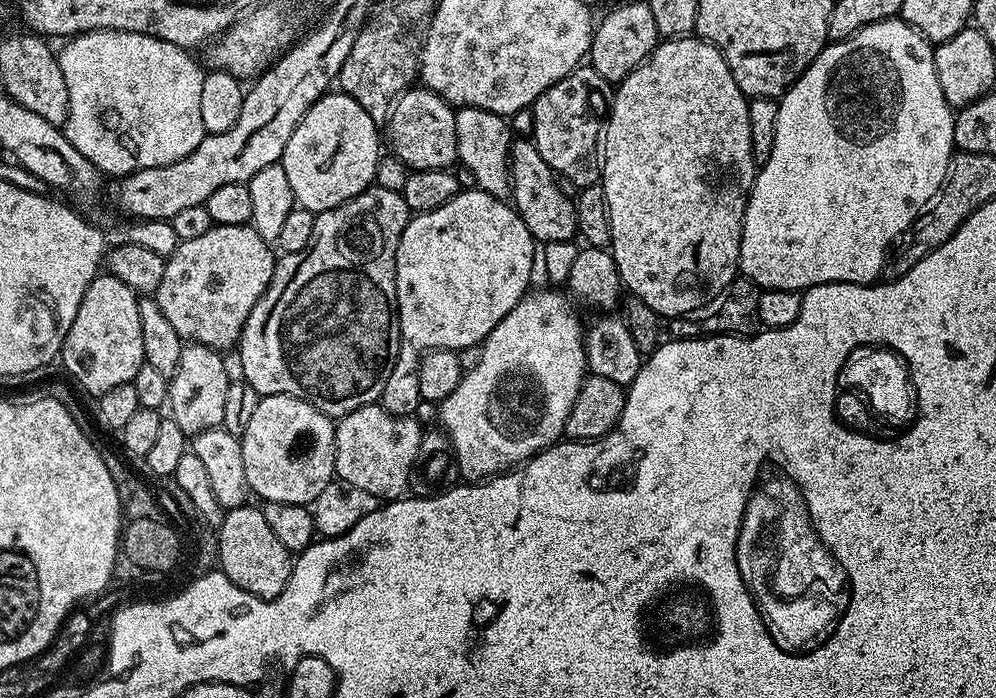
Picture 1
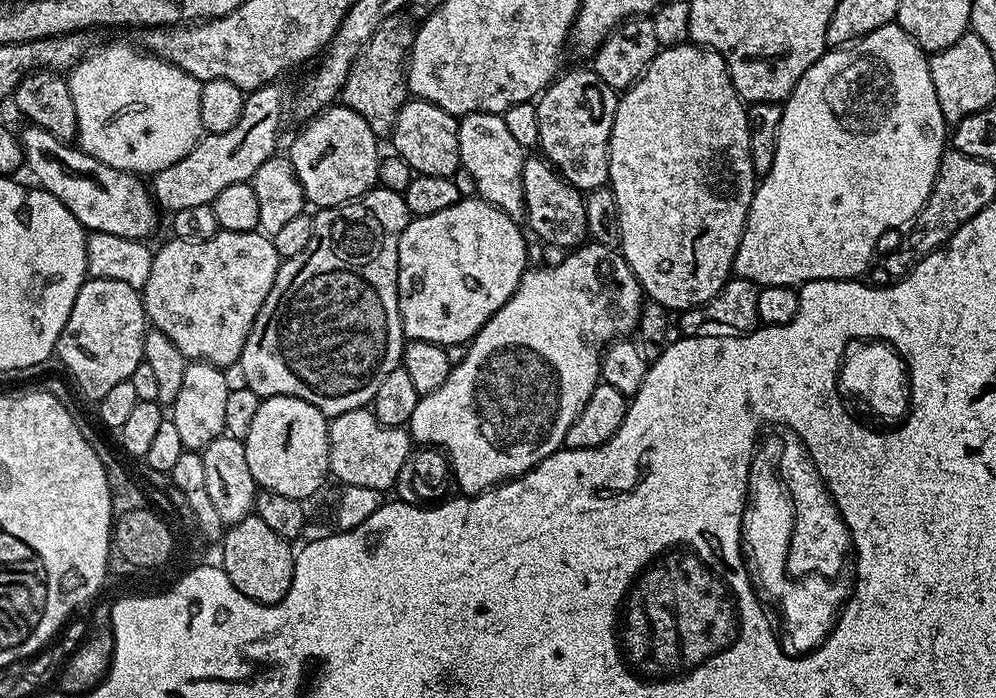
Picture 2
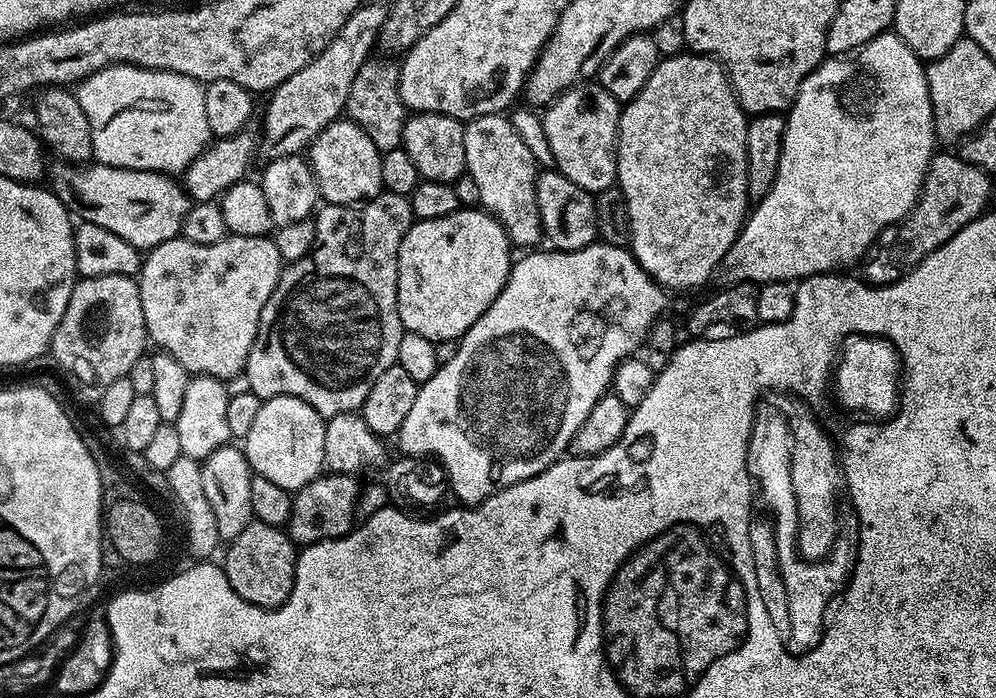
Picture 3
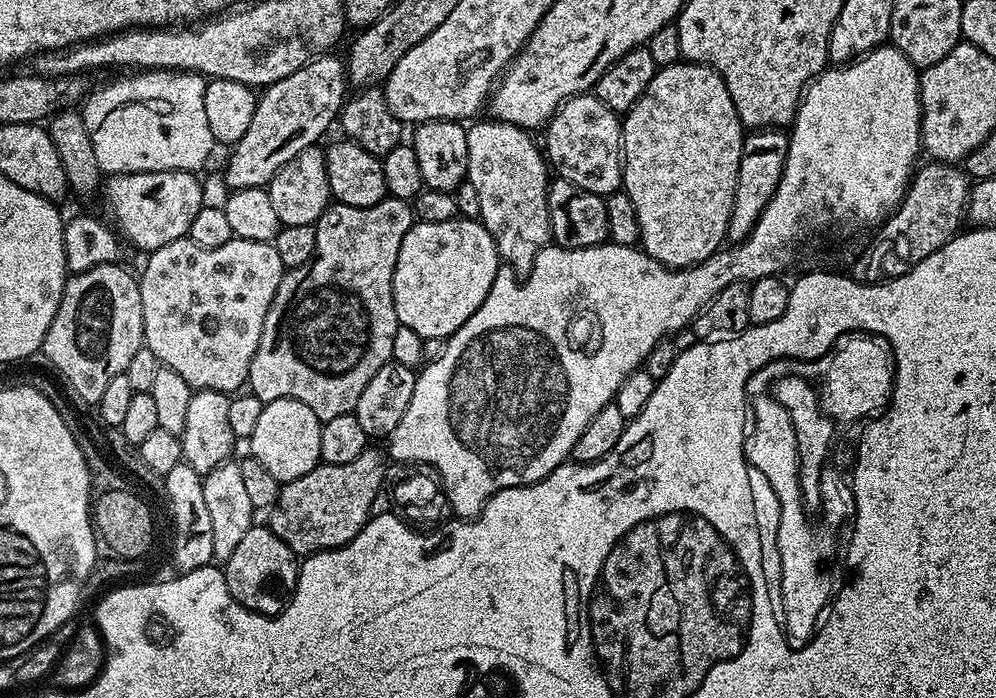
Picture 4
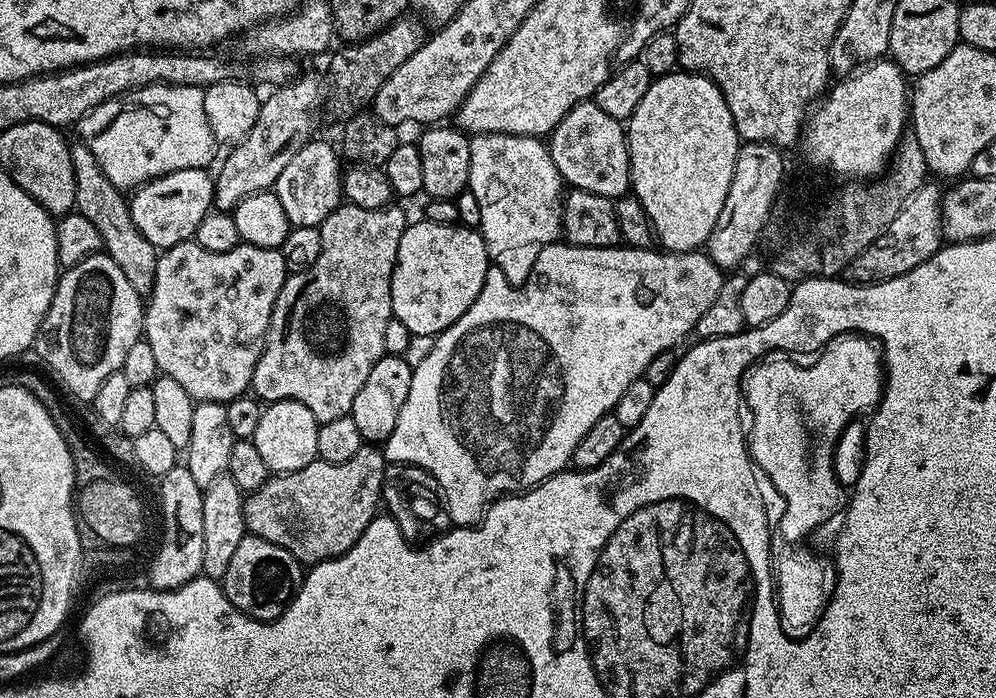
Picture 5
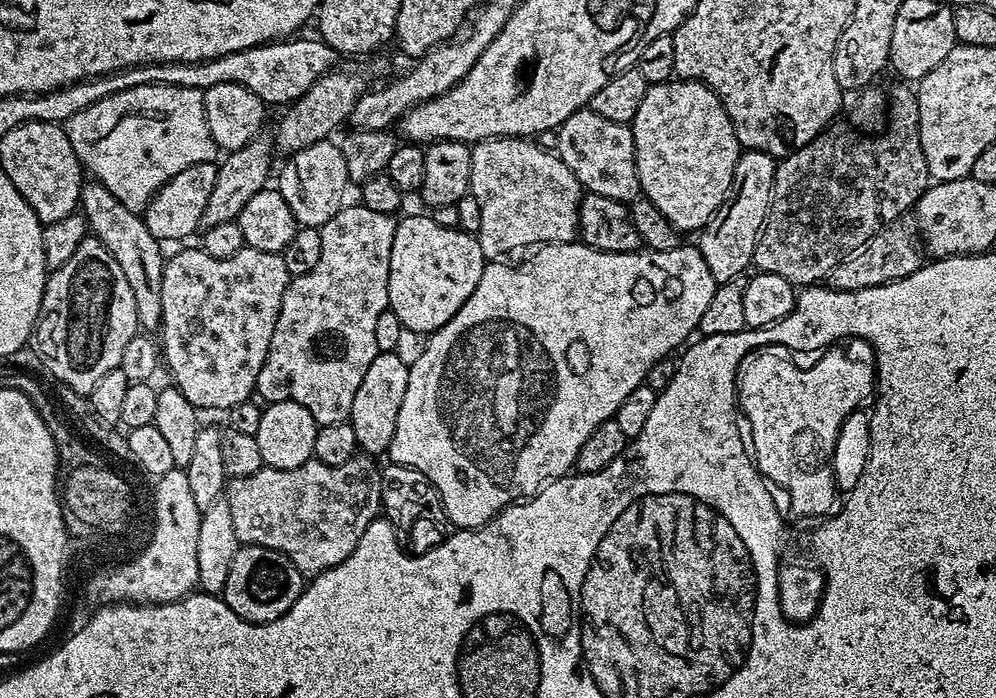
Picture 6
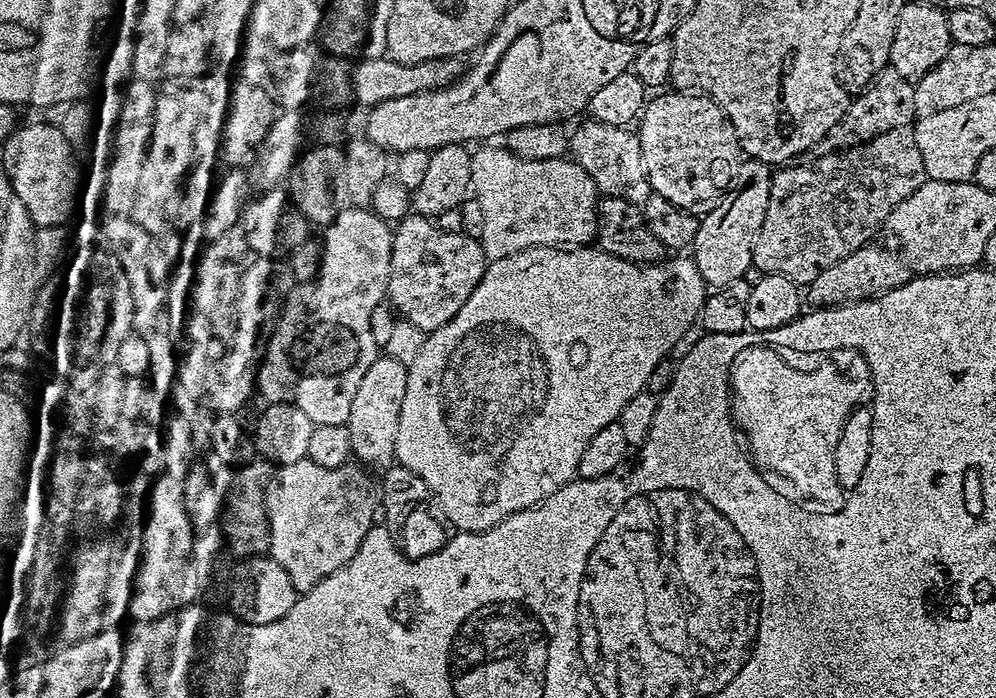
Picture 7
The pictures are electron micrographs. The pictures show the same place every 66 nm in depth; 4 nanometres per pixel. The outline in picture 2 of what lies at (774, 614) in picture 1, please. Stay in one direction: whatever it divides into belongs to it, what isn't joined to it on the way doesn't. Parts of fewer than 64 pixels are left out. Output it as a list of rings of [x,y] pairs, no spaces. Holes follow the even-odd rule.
[[[761,439],[752,454],[748,471],[748,502],[744,505],[740,531],[740,551],[744,554],[755,587],[776,603],[784,619],[784,651],[789,654],[807,654],[819,648],[836,627],[846,592],[835,584],[835,579],[827,576],[793,578],[789,575],[787,552],[790,550],[793,512],[791,498],[777,468],[781,449],[781,442]]]

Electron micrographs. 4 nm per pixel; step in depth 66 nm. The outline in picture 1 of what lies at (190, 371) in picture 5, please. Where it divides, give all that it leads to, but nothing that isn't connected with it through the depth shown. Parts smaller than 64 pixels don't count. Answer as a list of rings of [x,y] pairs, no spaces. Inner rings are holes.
[[[251,223],[239,224],[238,226],[213,224],[212,228],[206,230],[206,234],[201,234],[199,238],[179,241],[174,252],[166,257],[164,269],[162,270],[162,282],[158,282],[158,286],[154,293],[154,299],[158,302],[158,310],[162,310],[162,314],[166,314],[166,318],[170,321],[170,326],[174,326],[174,330],[178,330],[181,341],[204,344],[207,348],[214,348],[217,350],[225,350],[224,348],[235,349],[240,343],[240,335],[244,329],[246,318],[250,318],[250,310],[254,310],[258,298],[262,298],[262,294],[270,286],[270,278],[276,269],[277,259],[278,256],[274,251],[273,245],[269,243],[269,241],[264,240],[262,234],[258,234],[253,230]]]

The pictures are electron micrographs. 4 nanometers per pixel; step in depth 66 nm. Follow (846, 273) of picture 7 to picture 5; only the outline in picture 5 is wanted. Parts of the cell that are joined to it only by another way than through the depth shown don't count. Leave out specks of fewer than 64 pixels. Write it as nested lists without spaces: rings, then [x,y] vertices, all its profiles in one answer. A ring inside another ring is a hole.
[[[925,182],[902,206],[902,210],[890,222],[890,226],[869,248],[862,250],[858,258],[848,265],[846,272],[855,283],[881,284],[895,276],[914,270],[914,266],[922,266],[942,246],[940,231],[940,202],[942,188],[933,182]]]

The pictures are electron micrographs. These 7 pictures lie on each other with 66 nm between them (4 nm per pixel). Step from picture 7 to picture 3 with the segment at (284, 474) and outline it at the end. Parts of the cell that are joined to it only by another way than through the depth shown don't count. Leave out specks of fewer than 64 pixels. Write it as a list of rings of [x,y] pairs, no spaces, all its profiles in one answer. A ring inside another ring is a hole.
[[[328,472],[314,478],[314,482],[302,486],[294,493],[286,525],[293,544],[307,546],[323,540],[337,540],[352,531],[358,520],[358,501],[362,491],[362,484],[356,480],[359,479],[347,472]]]

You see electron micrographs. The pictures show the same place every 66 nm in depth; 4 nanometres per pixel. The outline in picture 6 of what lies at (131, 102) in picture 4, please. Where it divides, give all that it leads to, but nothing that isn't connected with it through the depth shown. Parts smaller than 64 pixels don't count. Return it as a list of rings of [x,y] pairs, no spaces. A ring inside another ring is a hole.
[[[134,86],[94,102],[94,106],[71,116],[63,129],[81,165],[91,175],[93,172],[98,183],[106,186],[122,206],[137,214],[143,213],[158,189],[174,174],[182,174],[195,164],[213,163],[218,156],[206,122],[204,94],[198,88]]]

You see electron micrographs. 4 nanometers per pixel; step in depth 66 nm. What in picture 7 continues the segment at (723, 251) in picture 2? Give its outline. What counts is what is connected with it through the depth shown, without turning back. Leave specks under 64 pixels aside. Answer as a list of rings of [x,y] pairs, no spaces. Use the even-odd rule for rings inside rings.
[[[664,90],[647,101],[638,121],[638,135],[642,146],[642,158],[646,162],[646,174],[655,195],[674,202],[674,206],[686,208],[693,214],[703,214],[719,202],[732,184],[742,153],[734,134],[730,118],[709,96],[683,90]]]

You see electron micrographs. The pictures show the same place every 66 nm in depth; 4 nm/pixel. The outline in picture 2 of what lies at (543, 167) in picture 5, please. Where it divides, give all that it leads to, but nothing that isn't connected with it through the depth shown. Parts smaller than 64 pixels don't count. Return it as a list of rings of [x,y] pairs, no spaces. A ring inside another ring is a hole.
[[[475,112],[459,117],[458,150],[460,166],[470,170],[474,177],[476,196],[493,208],[500,208],[513,218],[524,216],[524,191],[522,190],[522,170],[526,151],[518,137],[512,133],[503,115],[494,112]]]

